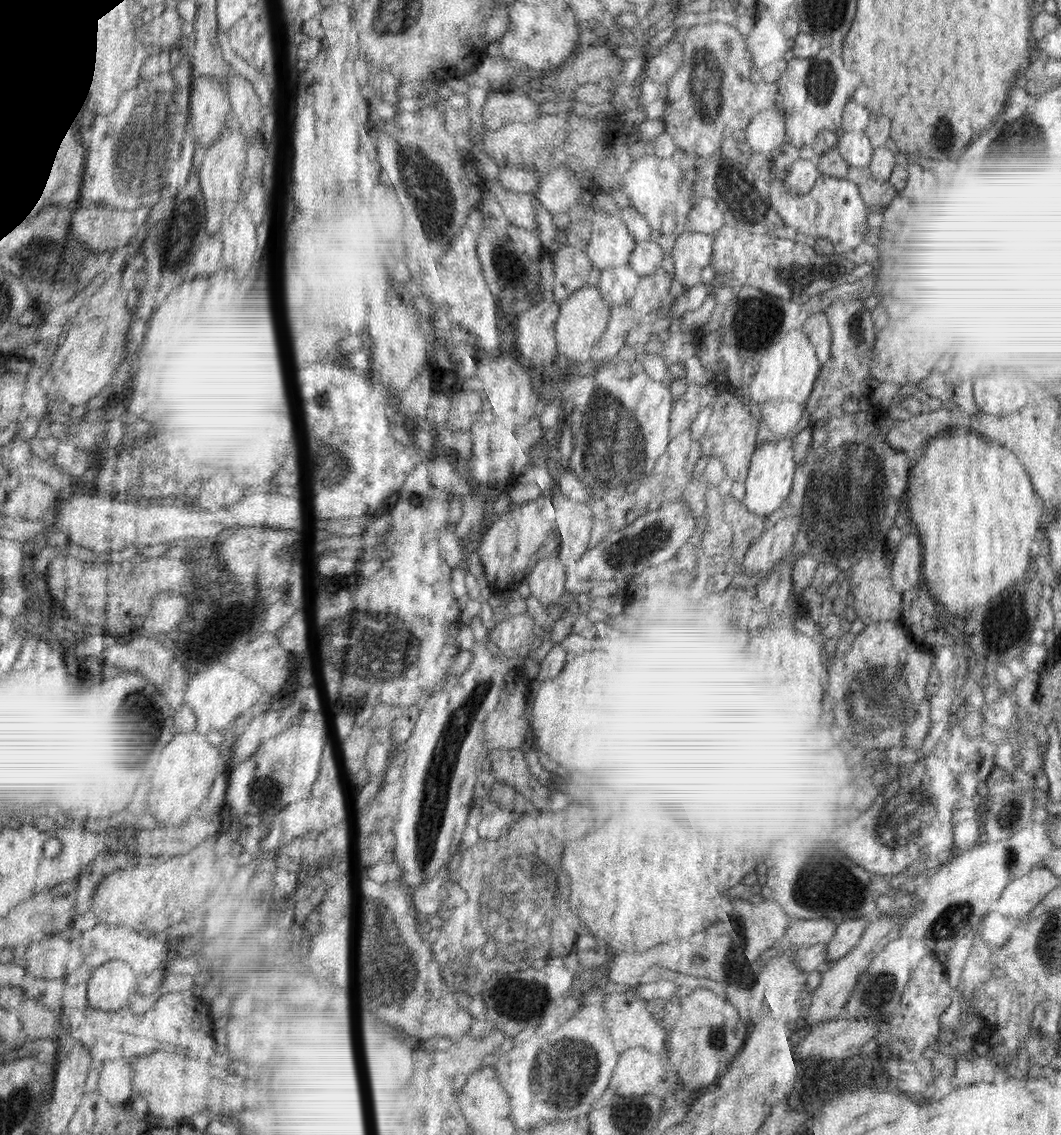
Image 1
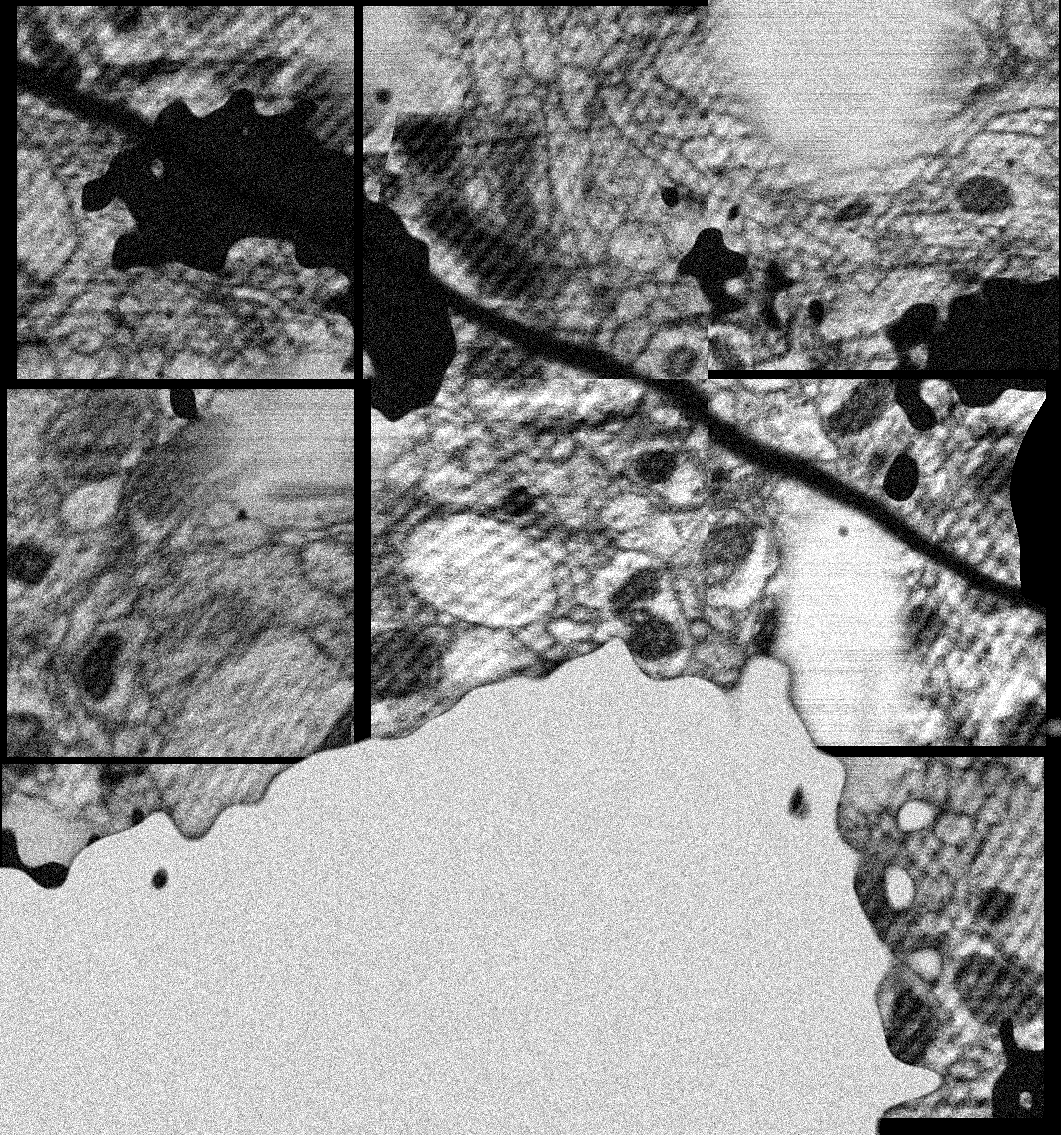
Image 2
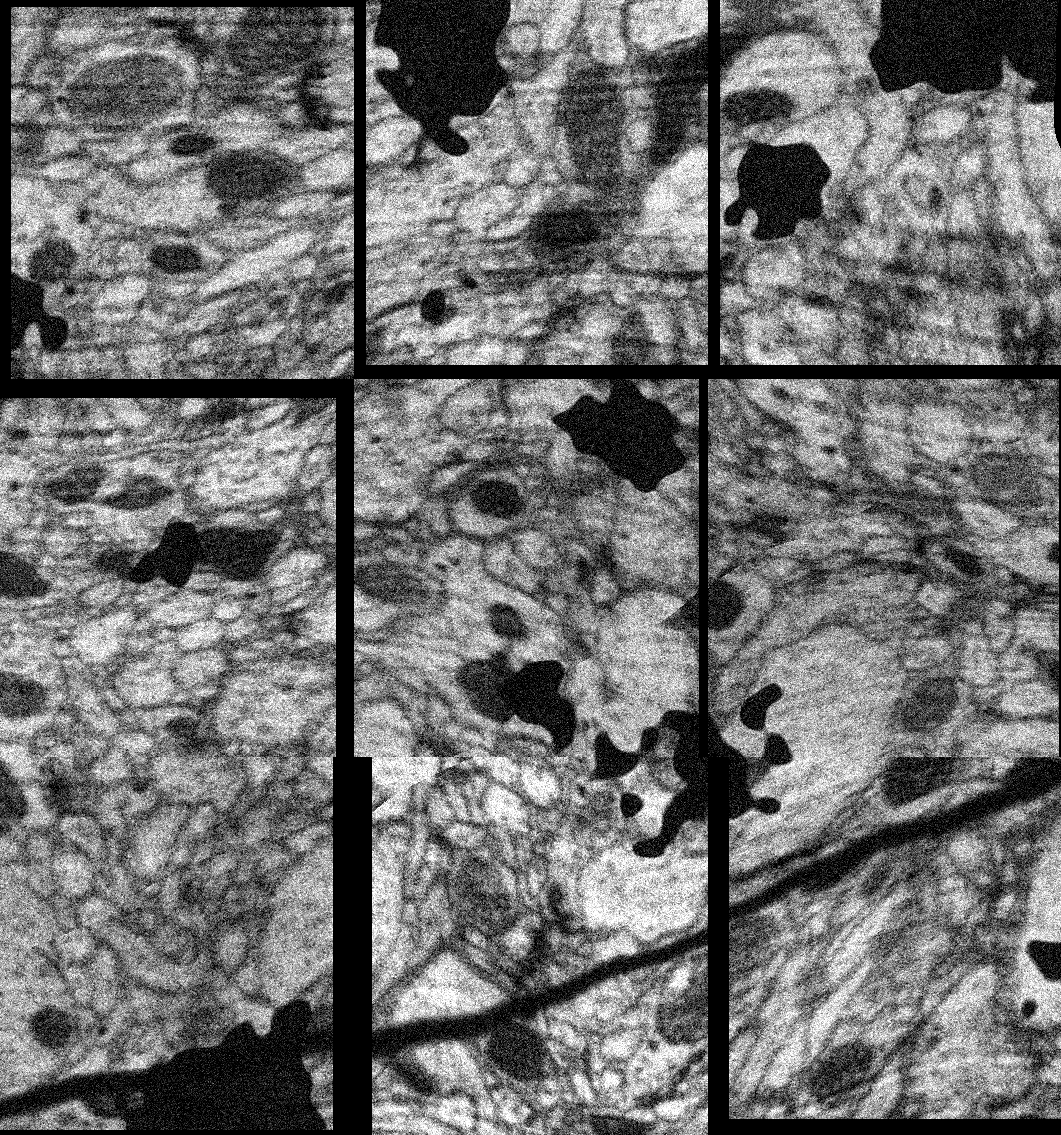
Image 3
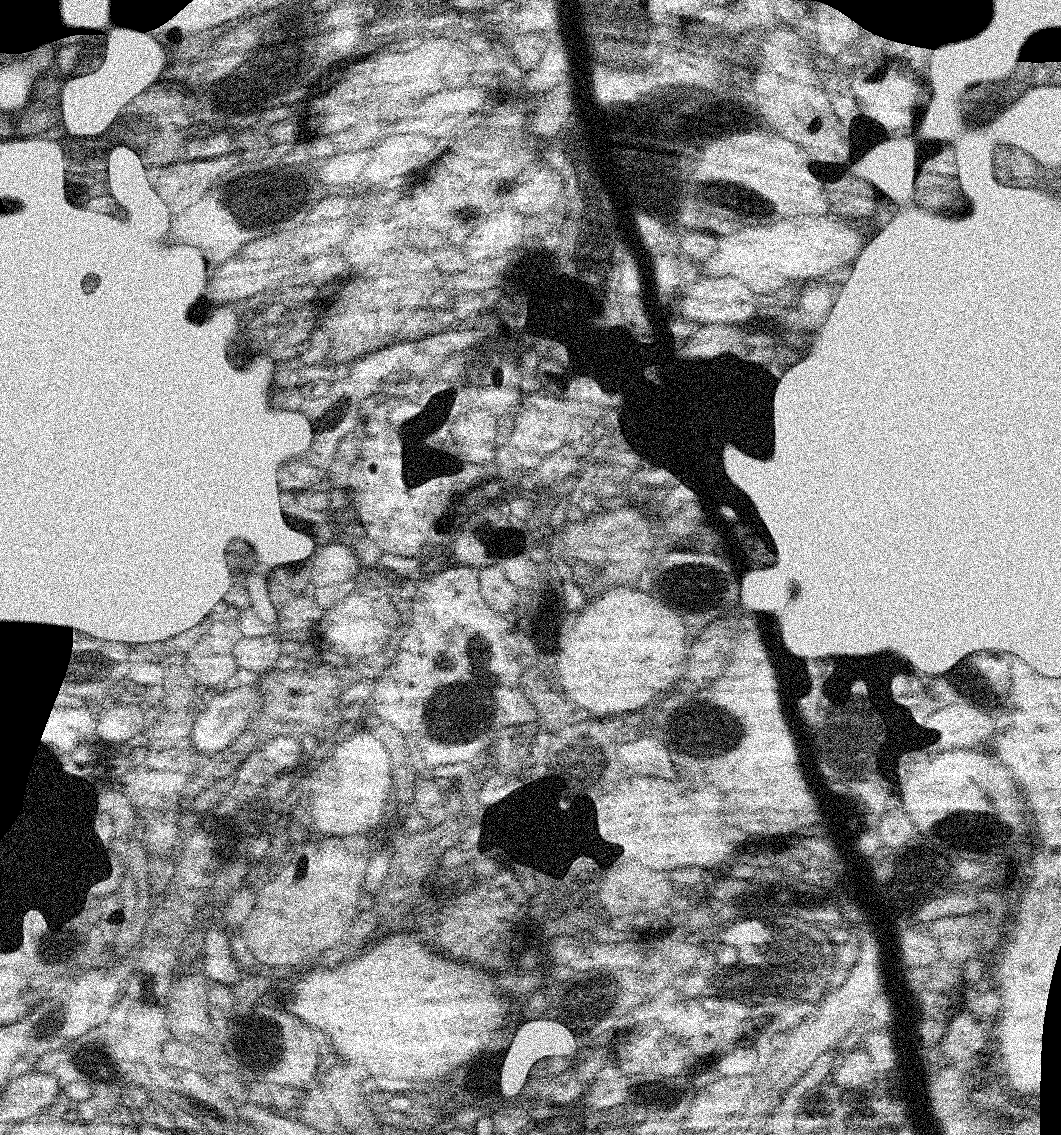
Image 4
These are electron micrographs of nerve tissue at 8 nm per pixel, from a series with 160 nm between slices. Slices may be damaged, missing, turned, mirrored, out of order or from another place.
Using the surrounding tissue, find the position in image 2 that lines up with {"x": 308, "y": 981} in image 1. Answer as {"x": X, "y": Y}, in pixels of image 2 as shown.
{"x": 162, "y": 358}

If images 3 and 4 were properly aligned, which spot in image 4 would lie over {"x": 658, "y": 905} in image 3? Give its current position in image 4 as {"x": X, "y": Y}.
{"x": 667, "y": 836}

